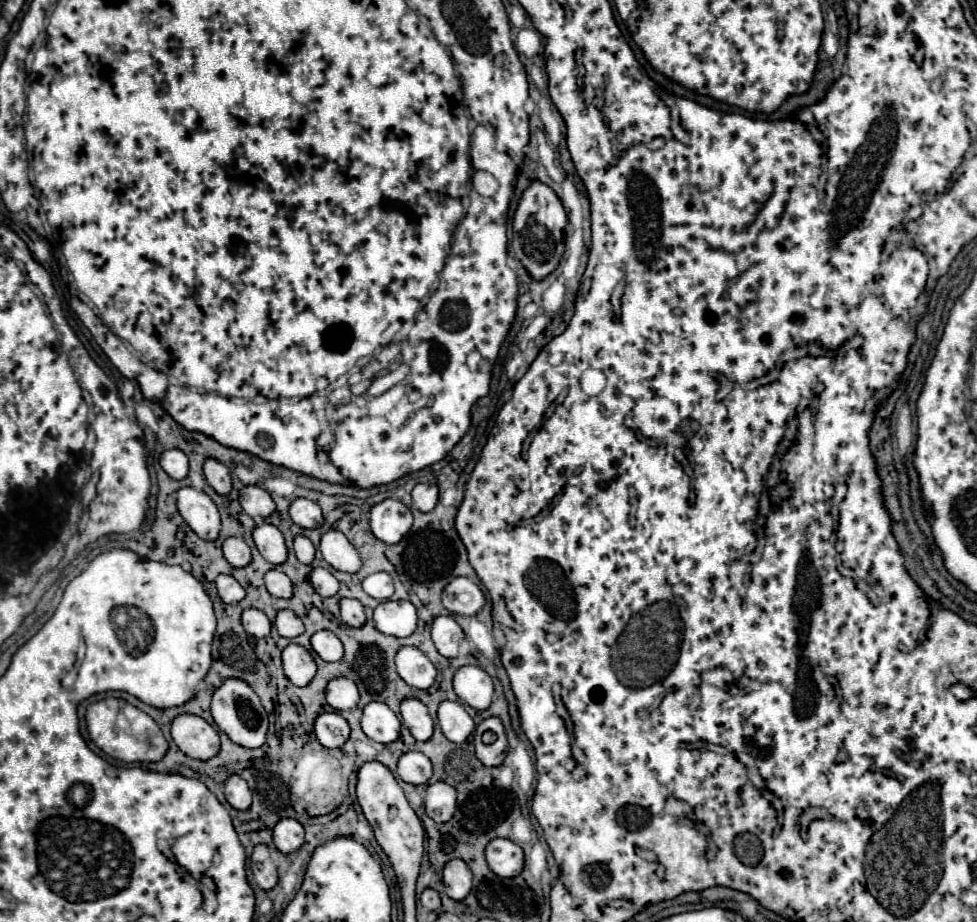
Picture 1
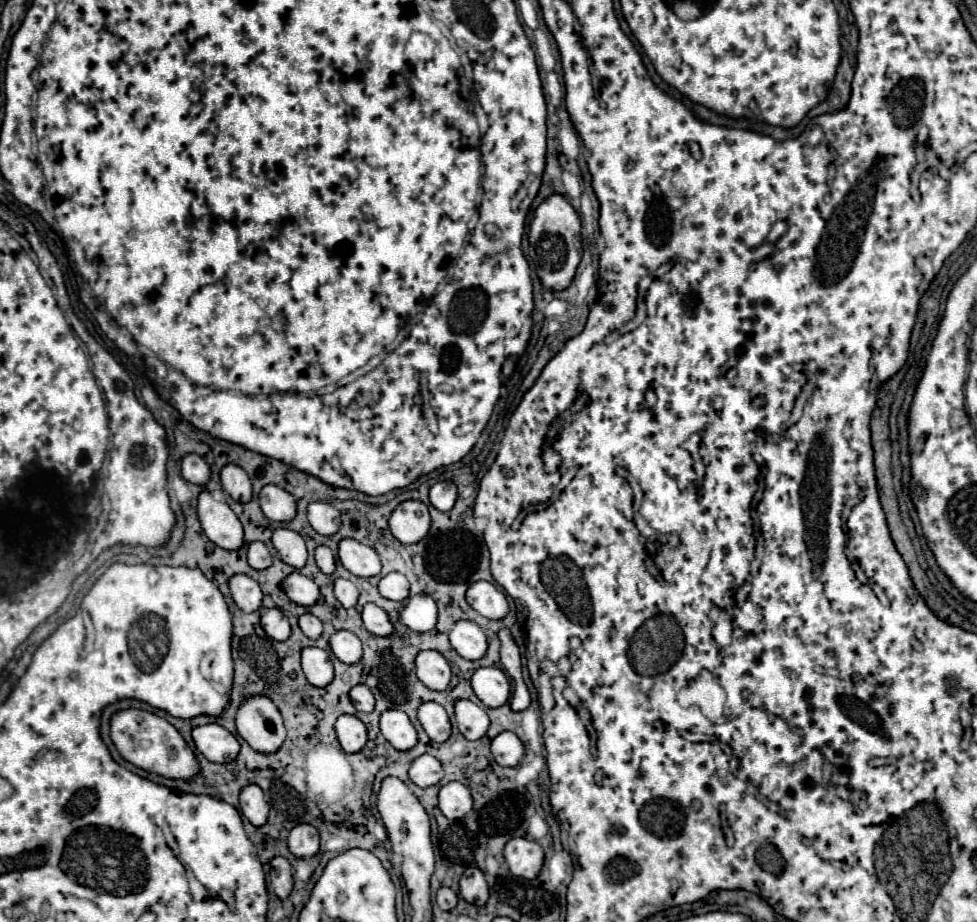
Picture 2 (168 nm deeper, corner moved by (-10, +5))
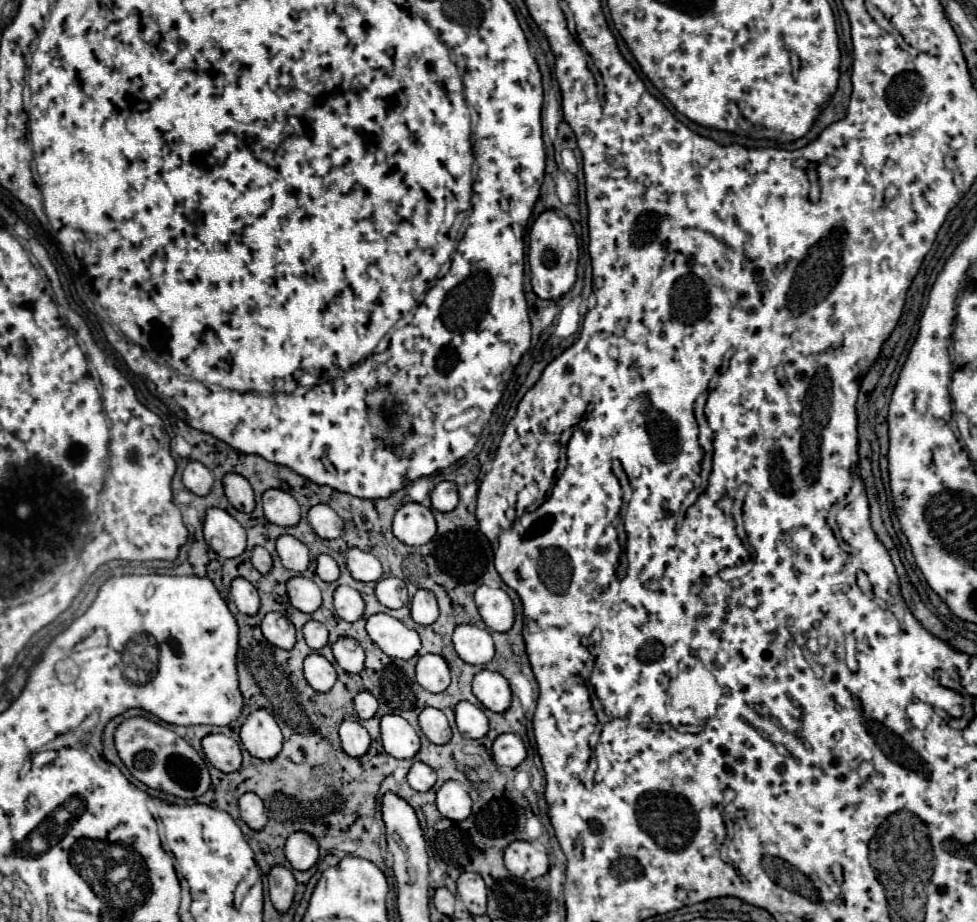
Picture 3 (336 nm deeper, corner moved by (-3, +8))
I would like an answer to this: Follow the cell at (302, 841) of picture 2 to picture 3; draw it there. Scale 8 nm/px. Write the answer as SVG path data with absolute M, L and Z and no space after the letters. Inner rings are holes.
M298 831L292 833L286 841L286 859L290 865L298 871L308 871L316 861L318 861L318 843L312 835Z

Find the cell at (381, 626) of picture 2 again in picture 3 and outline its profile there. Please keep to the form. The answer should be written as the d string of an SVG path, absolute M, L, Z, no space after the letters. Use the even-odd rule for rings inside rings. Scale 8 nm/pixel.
M378 613L368 617L366 631L370 639L390 657L394 659L410 659L420 651L420 635L406 627L402 621Z

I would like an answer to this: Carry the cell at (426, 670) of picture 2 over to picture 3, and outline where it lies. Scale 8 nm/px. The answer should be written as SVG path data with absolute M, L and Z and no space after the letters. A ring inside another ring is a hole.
M422 655L416 665L416 681L430 693L442 693L450 685L450 671L440 655Z

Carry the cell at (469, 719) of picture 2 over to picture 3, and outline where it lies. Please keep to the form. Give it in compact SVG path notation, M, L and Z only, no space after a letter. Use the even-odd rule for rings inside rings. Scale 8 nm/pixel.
M468 701L456 705L456 723L458 723L458 731L466 739L482 739L490 729L484 711Z

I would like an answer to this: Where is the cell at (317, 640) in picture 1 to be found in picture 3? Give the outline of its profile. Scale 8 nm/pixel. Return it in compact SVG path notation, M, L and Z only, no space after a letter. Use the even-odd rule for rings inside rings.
M340 637L334 645L332 645L334 657L338 661L338 665L348 671L348 673L360 673L364 669L364 649L356 639L350 637Z

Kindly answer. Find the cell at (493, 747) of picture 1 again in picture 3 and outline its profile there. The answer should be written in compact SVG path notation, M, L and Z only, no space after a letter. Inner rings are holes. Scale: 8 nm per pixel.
M504 733L496 737L492 745L492 757L502 767L518 767L526 759L526 747L522 739L514 733Z

